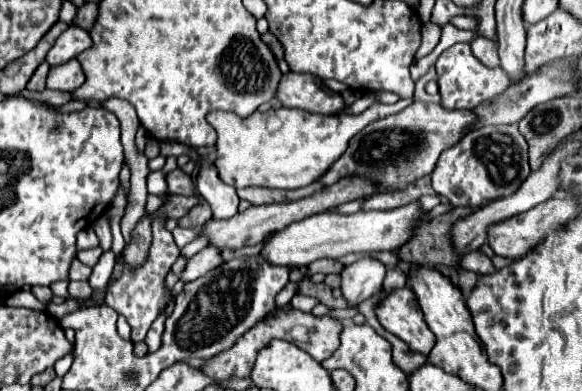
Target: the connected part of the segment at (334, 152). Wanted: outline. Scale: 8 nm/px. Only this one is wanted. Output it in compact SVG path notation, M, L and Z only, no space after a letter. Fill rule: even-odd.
M401 98L391 106L373 104L359 116L351 116L351 114L325 116L325 114L309 114L305 110L293 110L293 108L279 108L279 110L271 108L267 112L255 112L247 118L223 110L209 112L207 120L217 130L215 168L219 172L219 178L233 188L265 186L265 188L291 190L291 188L307 186L317 178L321 178L331 168L331 164L347 148L351 136L355 136L361 128L365 128L373 120L401 112L411 102L415 100Z

